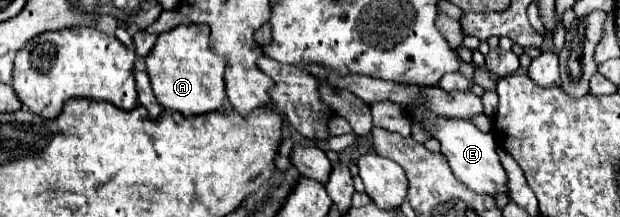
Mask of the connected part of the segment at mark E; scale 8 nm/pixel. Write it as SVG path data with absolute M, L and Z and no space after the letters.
M417 100L413 106L403 106L403 114L411 122L419 120L423 130L427 130L431 134L431 138L435 138L441 144L441 154L447 158L453 174L465 186L469 186L477 194L495 196L497 192L507 192L507 186L505 186L507 178L505 178L505 170L499 162L497 144L495 144L493 134L483 134L473 122L467 122L467 120L449 120L447 116L437 116L435 112L431 112L427 108L427 104L423 100Z

